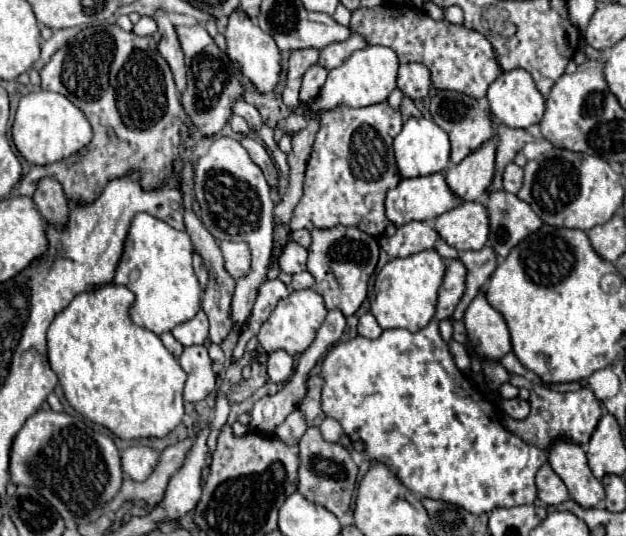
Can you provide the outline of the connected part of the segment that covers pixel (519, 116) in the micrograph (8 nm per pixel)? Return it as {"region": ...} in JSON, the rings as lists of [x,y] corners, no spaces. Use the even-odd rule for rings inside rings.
{"region":[[[526,69],[502,73],[488,87],[488,101],[492,115],[506,127],[526,129],[544,115],[544,97]]]}

